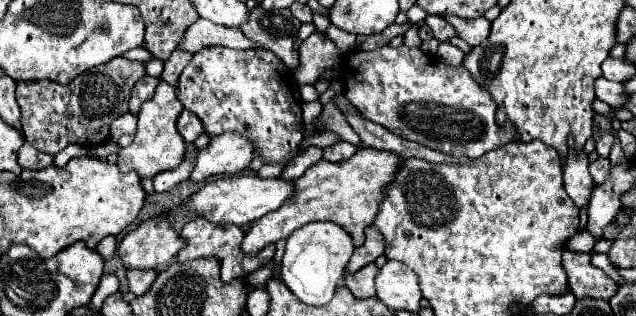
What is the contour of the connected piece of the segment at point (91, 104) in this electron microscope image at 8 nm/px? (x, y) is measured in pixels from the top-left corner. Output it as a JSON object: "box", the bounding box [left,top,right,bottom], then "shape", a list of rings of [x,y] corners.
{"box":[16,57,146,155],"shape":[[[116,57],[114,61],[108,61],[104,65],[98,65],[86,73],[80,73],[74,81],[68,85],[58,85],[58,81],[20,81],[16,85],[16,101],[22,111],[22,127],[24,127],[24,139],[40,149],[42,153],[56,155],[70,143],[78,143],[84,147],[96,147],[110,139],[110,123],[128,111],[128,99],[130,91],[136,81],[140,81],[146,75],[144,65],[140,61],[128,61],[124,57]]]}

